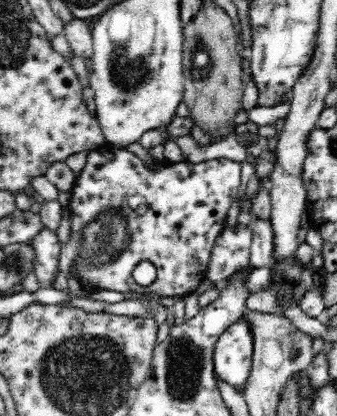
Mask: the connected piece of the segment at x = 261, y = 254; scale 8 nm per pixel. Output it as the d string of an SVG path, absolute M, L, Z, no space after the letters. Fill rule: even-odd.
M257 219L249 226L252 232L252 244L250 247L250 264L254 268L267 268L273 266L274 232L270 219Z

